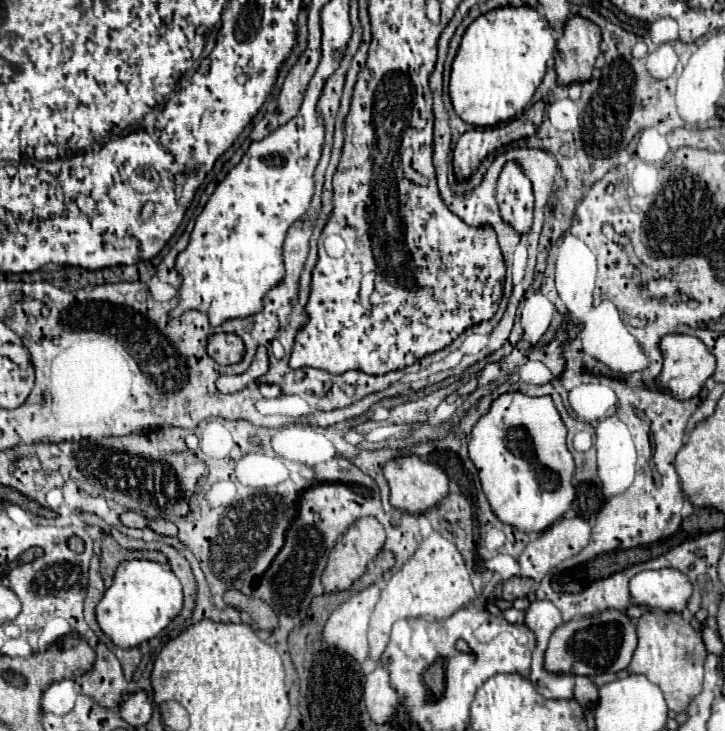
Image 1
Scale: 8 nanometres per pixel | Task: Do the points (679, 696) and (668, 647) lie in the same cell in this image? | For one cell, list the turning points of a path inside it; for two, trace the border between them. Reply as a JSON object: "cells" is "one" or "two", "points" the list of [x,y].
{"cells":"one","points":[[678,672]]}

